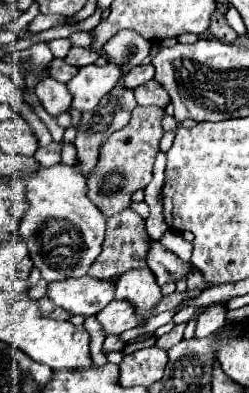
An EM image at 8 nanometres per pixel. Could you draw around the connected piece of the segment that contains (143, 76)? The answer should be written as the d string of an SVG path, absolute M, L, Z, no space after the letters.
M140 65L140 67L132 69L132 71L124 77L124 85L126 85L128 89L136 89L138 85L142 85L142 83L146 83L146 81L150 81L150 79L154 79L154 67L152 67L152 65Z

